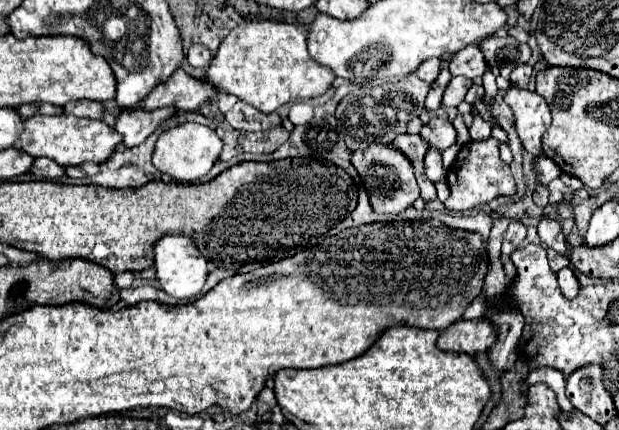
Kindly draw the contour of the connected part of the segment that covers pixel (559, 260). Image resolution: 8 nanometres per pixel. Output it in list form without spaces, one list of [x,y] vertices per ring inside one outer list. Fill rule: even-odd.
[[[547,249],[547,257],[549,257],[549,265],[551,265],[551,269],[553,269],[555,273],[559,273],[563,267],[569,267],[569,265],[571,265],[569,257],[563,255],[563,253],[557,253],[557,251]]]

